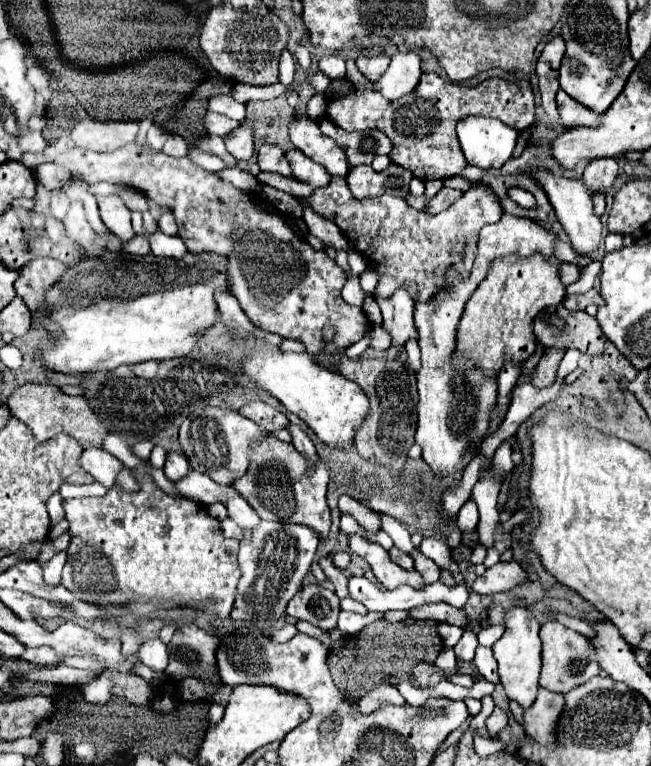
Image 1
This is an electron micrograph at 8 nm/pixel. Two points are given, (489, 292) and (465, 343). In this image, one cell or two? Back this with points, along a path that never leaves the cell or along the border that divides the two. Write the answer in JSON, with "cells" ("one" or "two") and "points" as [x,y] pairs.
{"cells":"one","points":[[476,317]]}

